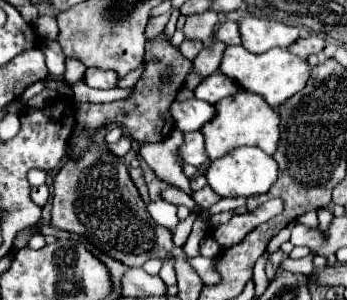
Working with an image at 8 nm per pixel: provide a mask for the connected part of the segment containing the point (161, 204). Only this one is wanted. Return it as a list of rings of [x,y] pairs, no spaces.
[[[150,201],[150,203],[146,205],[146,209],[148,209],[148,213],[152,215],[152,219],[154,219],[158,225],[162,225],[162,227],[166,227],[166,229],[170,229],[170,231],[176,229],[176,225],[178,225],[176,205],[166,203],[166,201]]]

